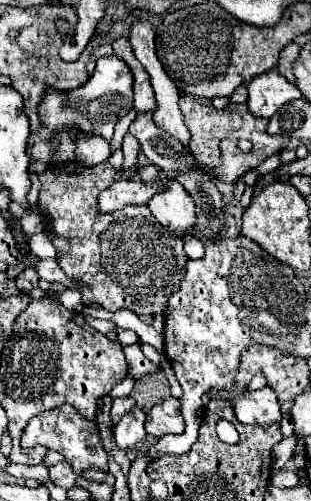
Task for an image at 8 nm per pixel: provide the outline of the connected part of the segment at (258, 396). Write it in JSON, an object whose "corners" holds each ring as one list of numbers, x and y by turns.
{"corners":[[269,386,255,392,247,390,231,392,229,400,233,402,235,418,241,424,271,424,281,420,281,408,277,396]]}

